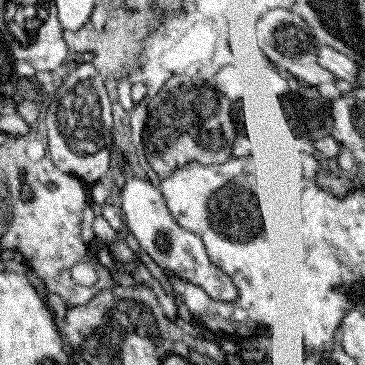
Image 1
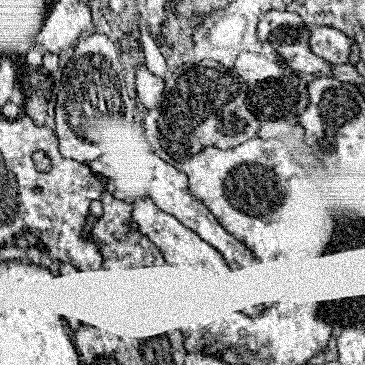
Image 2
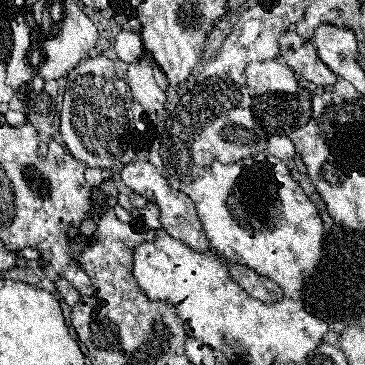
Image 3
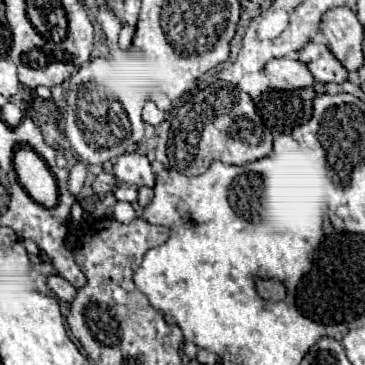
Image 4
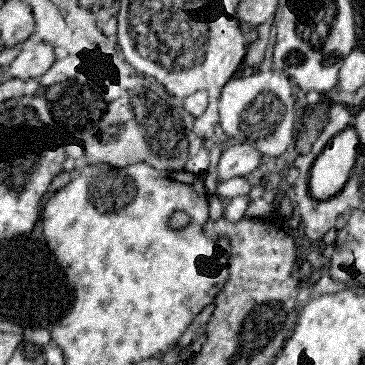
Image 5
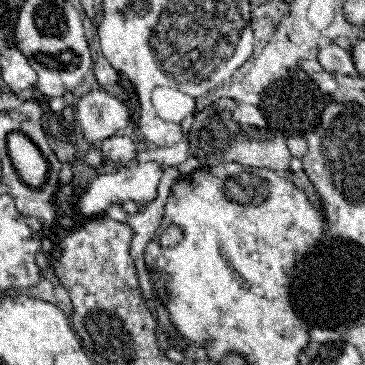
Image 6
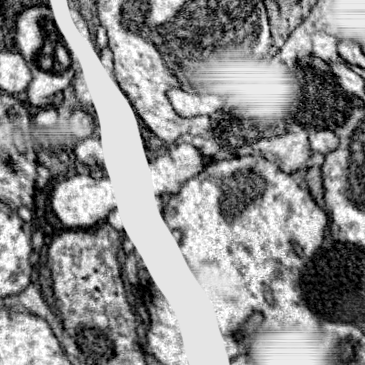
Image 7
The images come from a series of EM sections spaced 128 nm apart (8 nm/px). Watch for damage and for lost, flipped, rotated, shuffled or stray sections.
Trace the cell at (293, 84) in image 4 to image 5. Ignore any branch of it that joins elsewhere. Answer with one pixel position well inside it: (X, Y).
(62, 70)

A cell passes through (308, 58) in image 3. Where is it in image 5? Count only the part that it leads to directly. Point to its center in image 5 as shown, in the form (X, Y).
(34, 60)

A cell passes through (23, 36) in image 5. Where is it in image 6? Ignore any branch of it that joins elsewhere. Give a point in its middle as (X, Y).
(362, 4)

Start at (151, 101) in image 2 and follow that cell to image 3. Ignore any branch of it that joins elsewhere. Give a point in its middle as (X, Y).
(142, 81)

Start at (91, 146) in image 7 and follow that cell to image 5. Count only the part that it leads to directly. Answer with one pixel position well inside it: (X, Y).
(240, 159)

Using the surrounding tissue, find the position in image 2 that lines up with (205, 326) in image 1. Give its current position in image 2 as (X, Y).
(221, 342)

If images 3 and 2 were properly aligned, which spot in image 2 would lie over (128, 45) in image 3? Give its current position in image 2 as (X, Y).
(127, 26)

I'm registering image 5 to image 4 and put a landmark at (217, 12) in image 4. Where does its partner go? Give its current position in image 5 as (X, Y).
(147, 12)

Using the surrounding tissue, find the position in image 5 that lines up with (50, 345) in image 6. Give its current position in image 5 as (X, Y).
(314, 345)

